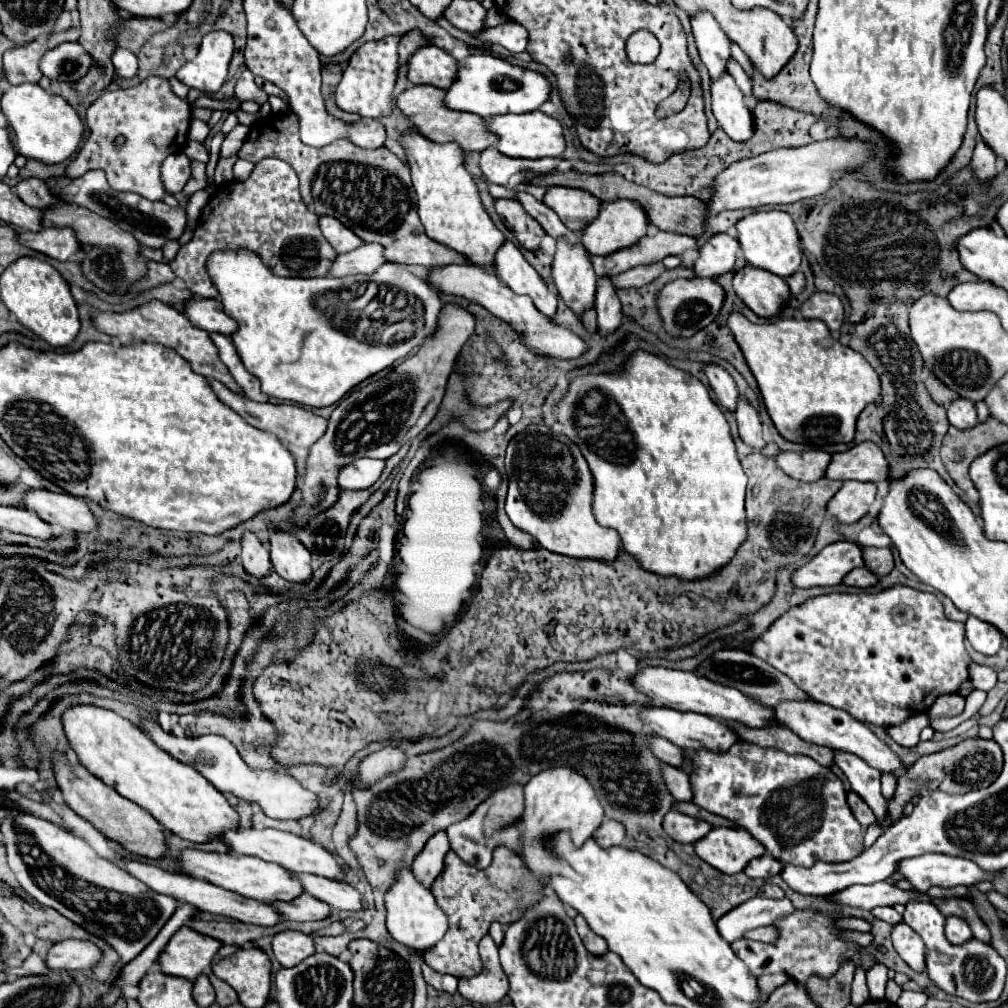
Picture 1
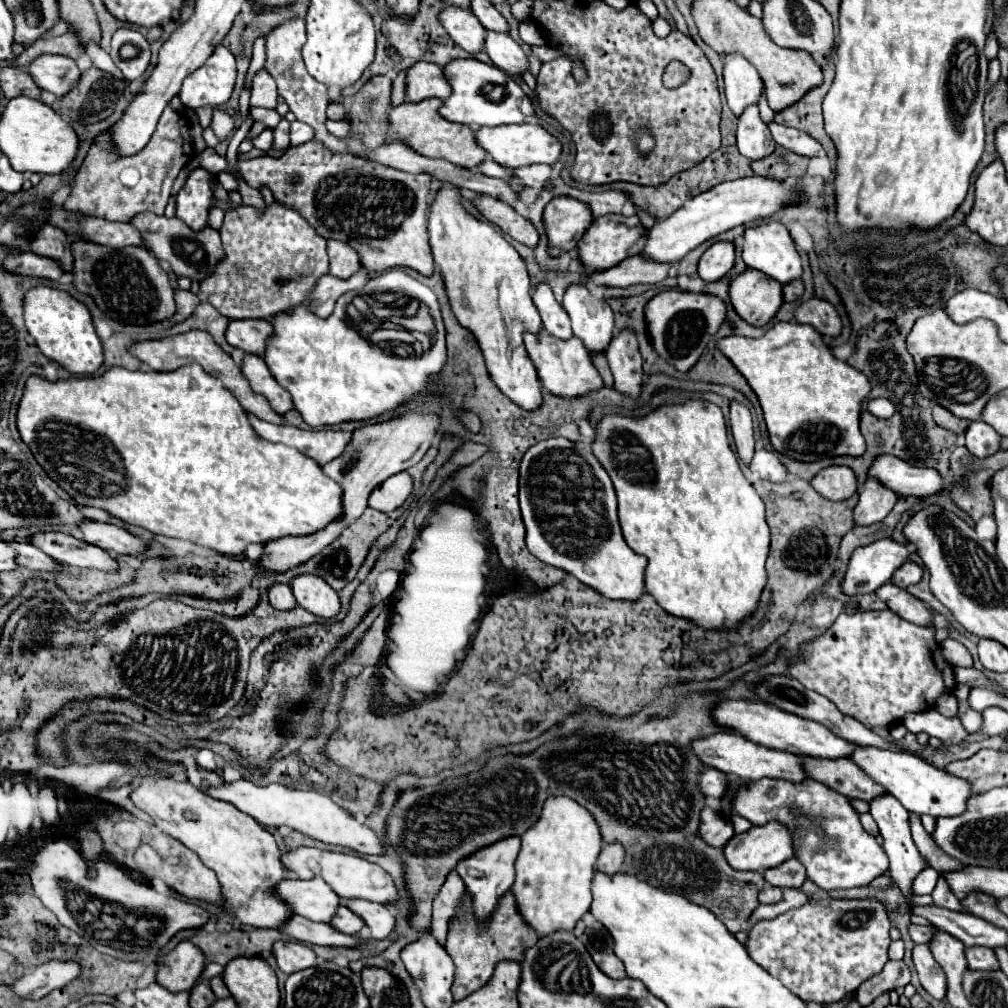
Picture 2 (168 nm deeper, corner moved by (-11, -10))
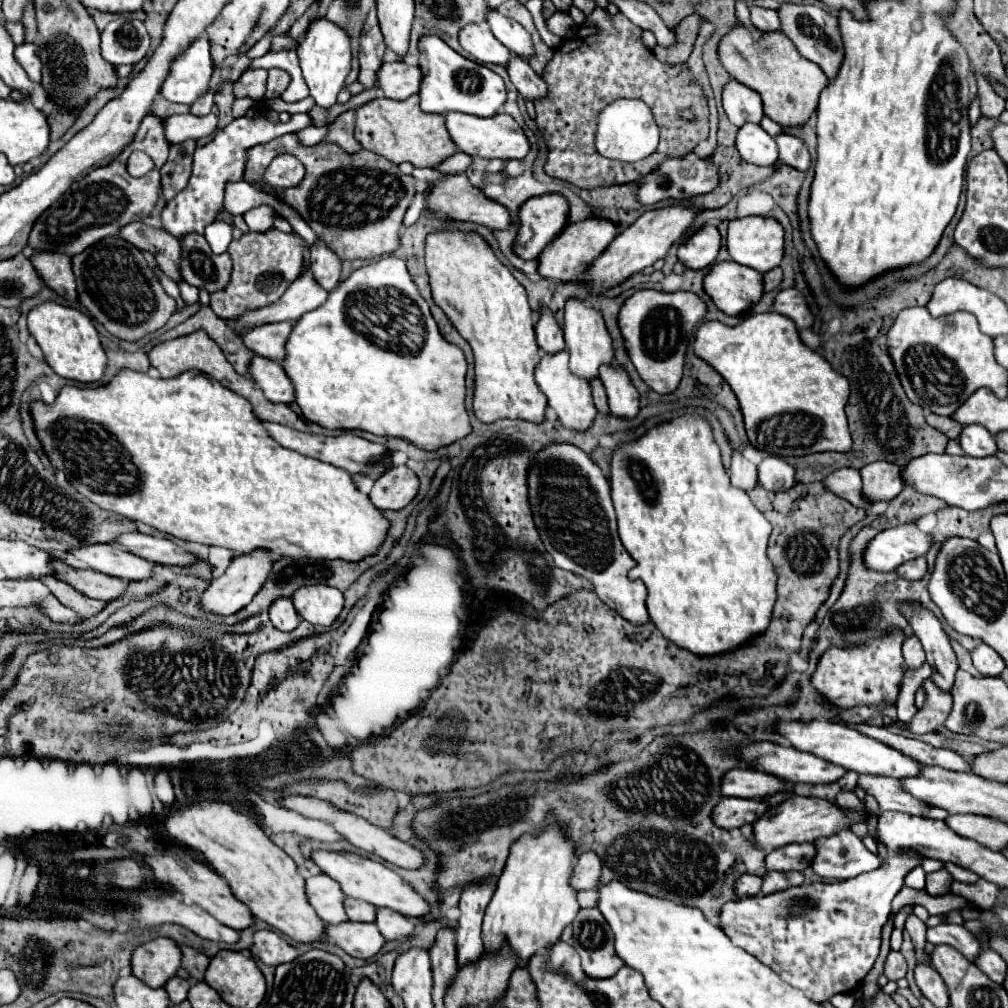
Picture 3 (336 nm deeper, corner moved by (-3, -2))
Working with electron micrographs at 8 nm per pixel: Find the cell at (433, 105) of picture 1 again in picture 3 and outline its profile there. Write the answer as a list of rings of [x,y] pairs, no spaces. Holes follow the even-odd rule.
[[[412,95],[406,101],[394,101],[388,97],[374,99],[356,109],[356,139],[368,151],[374,151],[392,163],[410,161],[414,167],[434,167],[452,157],[458,149],[450,139],[444,115],[420,111],[420,97]]]

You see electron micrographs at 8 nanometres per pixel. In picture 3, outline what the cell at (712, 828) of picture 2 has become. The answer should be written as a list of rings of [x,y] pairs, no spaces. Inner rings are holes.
[[[722,797],[716,803],[716,807],[712,809],[712,821],[716,827],[734,829],[734,827],[740,827],[744,823],[754,823],[766,811],[768,811],[768,807],[754,801],[754,799]]]

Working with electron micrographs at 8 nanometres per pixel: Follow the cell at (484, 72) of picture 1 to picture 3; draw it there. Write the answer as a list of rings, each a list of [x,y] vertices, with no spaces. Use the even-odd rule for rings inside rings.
[[[426,35],[420,39],[420,61],[422,69],[422,87],[420,87],[420,107],[428,113],[446,113],[460,111],[476,117],[492,117],[502,111],[506,103],[506,85],[500,75],[496,75],[490,67],[470,61],[450,49],[444,41],[436,39],[436,35]]]

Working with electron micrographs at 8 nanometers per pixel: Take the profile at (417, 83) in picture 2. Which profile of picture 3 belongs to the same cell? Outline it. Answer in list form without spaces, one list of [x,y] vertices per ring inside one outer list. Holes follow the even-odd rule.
[[[392,61],[380,67],[378,87],[386,97],[392,99],[408,99],[420,91],[422,73],[418,65],[408,65],[406,61]]]

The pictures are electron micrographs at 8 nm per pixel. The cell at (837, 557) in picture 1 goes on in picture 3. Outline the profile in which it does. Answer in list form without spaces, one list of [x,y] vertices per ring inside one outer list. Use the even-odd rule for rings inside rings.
[[[910,523],[880,531],[868,541],[862,559],[870,571],[894,571],[898,565],[910,559],[924,557],[928,547],[930,537]]]

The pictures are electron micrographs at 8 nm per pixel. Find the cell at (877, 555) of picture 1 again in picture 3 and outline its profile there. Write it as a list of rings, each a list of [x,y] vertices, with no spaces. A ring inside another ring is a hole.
[[[918,557],[918,559],[912,559],[912,561],[906,561],[904,565],[900,565],[896,569],[896,573],[902,577],[902,579],[922,579],[924,573],[926,573],[926,559],[924,557]]]

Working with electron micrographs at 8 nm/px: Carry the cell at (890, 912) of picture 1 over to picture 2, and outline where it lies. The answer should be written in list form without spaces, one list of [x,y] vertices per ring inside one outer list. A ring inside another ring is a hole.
[[[910,925],[910,937],[912,937],[912,941],[914,943],[930,943],[932,941],[932,937],[936,935],[936,927],[932,927],[932,925],[928,925],[928,927],[920,927],[920,925]]]

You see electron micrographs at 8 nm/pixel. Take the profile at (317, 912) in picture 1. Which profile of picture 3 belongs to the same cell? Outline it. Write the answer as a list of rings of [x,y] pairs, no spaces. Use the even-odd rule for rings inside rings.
[[[346,899],[344,901],[346,907],[346,915],[350,921],[374,921],[374,907],[370,903],[360,903],[356,899]]]

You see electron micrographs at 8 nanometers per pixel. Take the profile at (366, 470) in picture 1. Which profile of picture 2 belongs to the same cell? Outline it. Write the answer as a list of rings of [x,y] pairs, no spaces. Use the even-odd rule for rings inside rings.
[[[404,471],[398,475],[392,475],[390,479],[386,479],[380,487],[376,487],[368,499],[368,505],[376,511],[382,513],[390,513],[398,507],[404,505],[404,501],[410,497],[414,489],[414,481],[412,477]]]

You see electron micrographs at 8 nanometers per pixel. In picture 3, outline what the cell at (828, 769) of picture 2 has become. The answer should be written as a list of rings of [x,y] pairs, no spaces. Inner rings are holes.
[[[858,775],[858,787],[862,787],[868,795],[872,795],[880,811],[904,811],[910,815],[922,815],[924,813],[924,803],[918,803],[918,799],[912,799],[908,795],[898,779],[892,777],[882,777],[882,775]]]

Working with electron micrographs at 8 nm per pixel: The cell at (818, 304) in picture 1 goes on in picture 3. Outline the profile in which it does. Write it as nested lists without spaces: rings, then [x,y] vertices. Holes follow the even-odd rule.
[[[782,289],[774,299],[774,311],[790,317],[798,329],[806,329],[814,325],[814,315],[798,289]]]

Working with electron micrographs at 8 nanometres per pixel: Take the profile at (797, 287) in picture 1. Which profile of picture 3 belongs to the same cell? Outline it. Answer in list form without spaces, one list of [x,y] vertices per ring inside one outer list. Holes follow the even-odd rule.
[[[780,267],[764,273],[764,291],[770,293],[770,291],[778,289],[780,283],[782,283],[782,277],[784,277],[784,275],[782,275],[782,269],[780,269]]]

